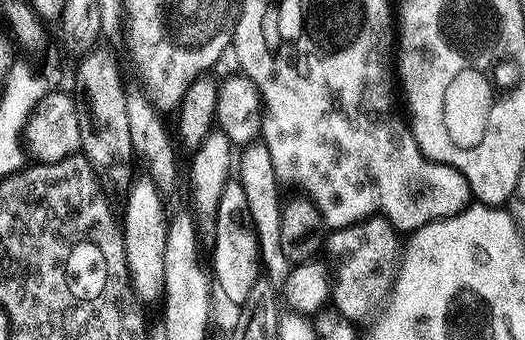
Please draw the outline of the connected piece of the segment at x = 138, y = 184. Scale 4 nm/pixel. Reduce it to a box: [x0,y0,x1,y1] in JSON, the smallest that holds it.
[121,176,168,304]

